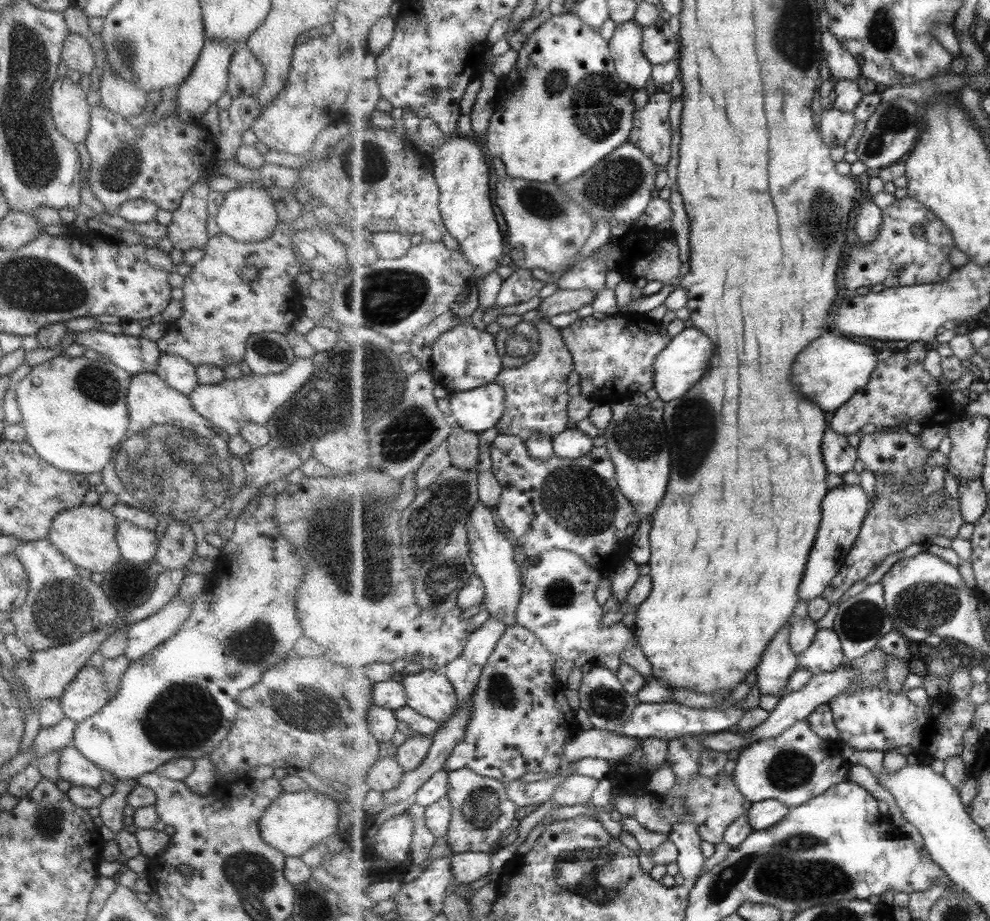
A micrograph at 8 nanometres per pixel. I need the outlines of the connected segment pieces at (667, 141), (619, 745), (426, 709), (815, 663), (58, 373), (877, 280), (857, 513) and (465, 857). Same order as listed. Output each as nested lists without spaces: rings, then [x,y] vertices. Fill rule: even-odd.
[[[658,89],[649,97],[644,108],[635,115],[635,128],[630,142],[645,150],[658,166],[665,166],[674,158],[674,128],[672,128],[672,97],[670,90]]]
[[[596,728],[582,731],[579,736],[568,742],[564,762],[566,766],[574,760],[584,760],[584,758],[603,758],[610,762],[632,755],[637,745],[643,746],[644,740],[636,740],[623,735]]]
[[[424,669],[408,675],[403,683],[409,698],[408,705],[420,714],[444,723],[454,716],[458,706],[458,691],[444,672]]]
[[[821,629],[816,642],[802,653],[801,666],[814,672],[815,675],[832,672],[845,666],[847,654],[843,640],[834,629]]]
[[[60,354],[33,366],[26,377],[17,381],[16,389],[17,404],[22,413],[21,426],[26,433],[25,440],[45,462],[59,470],[85,476],[102,473],[128,430],[127,394],[130,380],[131,374],[116,366],[106,356],[90,359]]]
[[[917,198],[897,199],[884,211],[884,225],[882,233],[872,243],[862,243],[854,247],[850,257],[844,260],[842,278],[848,290],[858,290],[869,286],[874,289],[896,288],[896,286],[916,286],[916,284],[940,284],[948,280],[948,276],[954,272],[952,266],[952,250],[957,248],[956,237],[952,229],[942,221],[940,217],[926,203],[920,202]],[[916,226],[924,226],[925,236],[918,236],[914,232]]]
[[[842,484],[840,487],[832,489],[827,495],[821,534],[818,536],[812,554],[810,554],[808,570],[806,570],[802,586],[800,586],[801,600],[806,600],[809,603],[816,598],[823,597],[826,590],[829,590],[832,581],[842,571],[846,559],[850,556],[850,551],[854,549],[854,545],[861,537],[863,527],[869,518],[869,512],[870,496],[860,485]]]
[[[490,852],[456,853],[452,857],[455,878],[466,884],[482,880],[492,872],[492,855]]]

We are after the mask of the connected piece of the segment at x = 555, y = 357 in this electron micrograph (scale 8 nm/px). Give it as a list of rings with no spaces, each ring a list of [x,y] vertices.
[[[540,321],[537,328],[542,334],[542,349],[538,351],[536,359],[514,367],[504,367],[498,384],[502,384],[508,392],[506,397],[506,413],[499,424],[499,432],[502,435],[519,436],[527,441],[534,434],[550,434],[556,437],[568,430],[570,424],[570,384],[568,378],[574,372],[574,355],[564,339],[564,331],[551,322]]]

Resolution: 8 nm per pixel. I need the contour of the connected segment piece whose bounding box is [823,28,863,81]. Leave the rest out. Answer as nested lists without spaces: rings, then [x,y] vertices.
[[[829,28],[824,33],[823,46],[825,48],[826,69],[840,80],[860,80],[862,78],[862,65],[844,46],[838,41],[834,32]]]

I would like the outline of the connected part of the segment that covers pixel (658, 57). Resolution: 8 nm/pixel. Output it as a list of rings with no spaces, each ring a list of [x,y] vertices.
[[[661,18],[654,26],[646,27],[644,35],[646,57],[655,65],[674,62],[681,54],[681,33],[674,32],[668,20]]]

